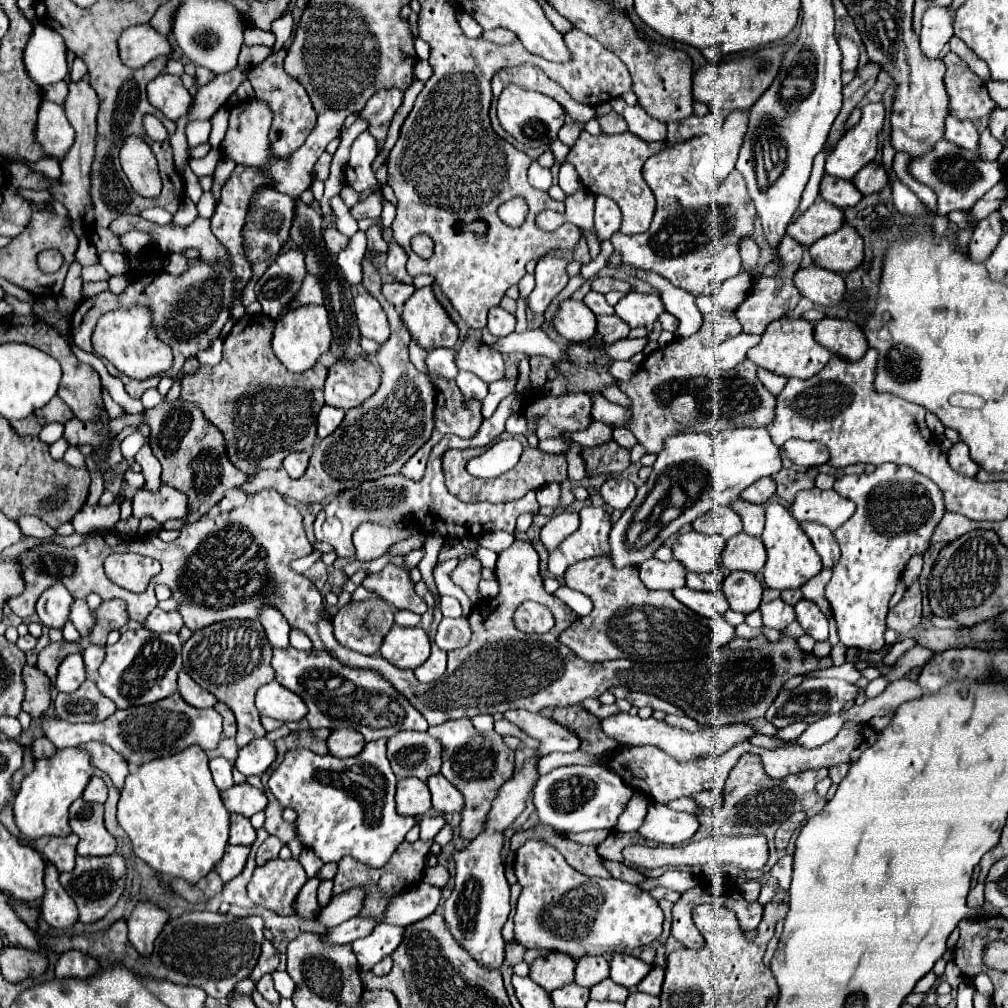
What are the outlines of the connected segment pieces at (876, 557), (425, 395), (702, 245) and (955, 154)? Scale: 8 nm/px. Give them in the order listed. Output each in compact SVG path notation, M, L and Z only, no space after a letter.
M884 463L870 475L846 475L836 481L836 493L856 503L854 515L834 531L842 557L832 569L826 599L838 625L840 643L866 651L884 647L888 603L908 559L928 549L928 539L944 515L942 491L932 479L910 467Z
M370 257L362 259L362 271L364 271L362 285L368 289L370 295L374 295L380 301L390 323L390 337L376 353L376 361L384 371L380 389L370 399L366 399L360 407L350 409L344 421L340 423L340 427L332 435L314 443L310 465L300 479L292 479L284 469L260 471L254 477L254 483L246 483L240 487L242 491L256 493L262 489L274 489L280 495L294 497L300 503L308 503L308 505L322 503L324 499L334 497L348 487L358 487L364 481L400 473L402 465L430 439L430 433L434 429L436 389L432 387L432 381L428 379L428 375L420 373L410 363L408 359L410 333L404 327L392 303L384 299L380 291L382 287L380 273L374 267Z
M698 137L682 143L666 141L666 147L644 163L642 175L656 198L652 225L640 235L616 233L612 235L612 243L620 251L622 263L656 271L672 285L700 295L716 291L726 279L740 273L738 241L754 233L756 207L748 197L744 177L736 169L724 183L700 187L698 191L688 185L696 143Z
M946 139L938 141L928 153L914 157L908 165L908 173L916 181L928 185L938 195L938 211L936 211L938 215L948 215L956 209L974 207L974 203L1002 179L1000 169L1002 169L1002 165L998 161L994 161L994 163L982 161L982 159L978 159L978 155L974 151L956 147L954 143L948 143Z

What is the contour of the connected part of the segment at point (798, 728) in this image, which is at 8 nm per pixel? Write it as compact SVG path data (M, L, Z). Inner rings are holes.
M796 721L782 729L778 730L775 737L782 740L794 740L797 739L808 727L805 721Z

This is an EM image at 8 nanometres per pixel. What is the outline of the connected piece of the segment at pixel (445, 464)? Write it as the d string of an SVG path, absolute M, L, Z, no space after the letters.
M522 435L516 437L518 441L522 441L524 445L524 453L522 453L522 459L520 463L510 469L508 473L496 477L496 479L476 479L472 475L468 475L466 471L466 461L472 459L476 455L476 449L450 449L446 455L444 455L444 461L442 461L442 471L444 471L444 477L446 477L446 487L452 495L456 495L460 501L490 501L490 503L502 503L502 501L514 501L514 499L520 499L528 493L528 489L540 489L542 485L548 485L548 483L564 483L566 481L566 457L564 455L550 455L550 453L544 453L540 449L534 449L526 443L526 439Z

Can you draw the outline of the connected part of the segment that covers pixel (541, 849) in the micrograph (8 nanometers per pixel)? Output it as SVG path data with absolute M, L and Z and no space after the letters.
M528 839L516 851L516 859L514 859L514 873L518 883L522 885L522 893L518 897L516 915L514 915L514 941L518 945L526 949L560 951L578 959L584 955L628 953L660 937L664 913L658 907L658 903L650 897L650 893L642 891L638 885L624 883L620 879L586 877L576 869L570 869L570 865L558 853L558 849L546 843L544 839Z

